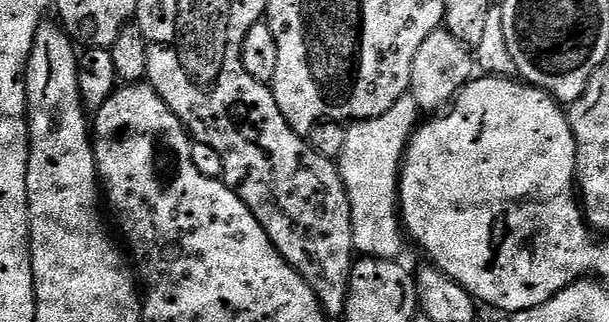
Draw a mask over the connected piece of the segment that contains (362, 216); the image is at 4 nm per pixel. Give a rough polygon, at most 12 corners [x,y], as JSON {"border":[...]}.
{"border":[[420,110],[355,121],[336,158],[355,254],[401,258],[398,178]]}

